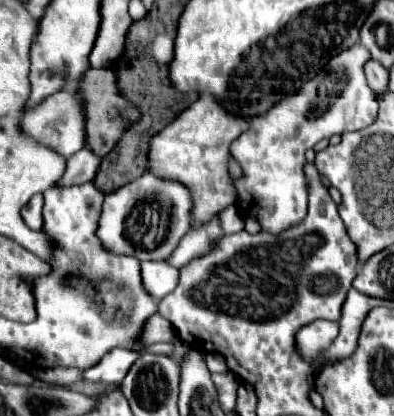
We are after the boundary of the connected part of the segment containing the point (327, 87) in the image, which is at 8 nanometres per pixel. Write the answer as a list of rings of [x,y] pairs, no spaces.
[[[360,44],[340,52],[332,60],[332,70],[320,72],[314,80],[304,84],[300,88],[300,92],[280,100],[280,104],[272,106],[264,116],[252,118],[250,128],[240,138],[234,140],[230,150],[232,150],[232,156],[240,162],[242,170],[244,170],[244,178],[236,180],[238,206],[232,204],[232,206],[228,206],[226,210],[220,212],[222,228],[224,228],[226,234],[234,234],[234,232],[244,230],[246,216],[256,216],[262,224],[262,230],[268,230],[272,234],[278,234],[278,232],[282,232],[290,226],[296,226],[306,216],[306,204],[308,204],[308,180],[306,180],[306,174],[304,174],[304,164],[306,164],[304,154],[306,154],[306,150],[316,146],[324,138],[332,138],[334,134],[342,136],[344,132],[354,132],[354,130],[366,128],[376,120],[378,102],[374,98],[374,92],[368,88],[366,76],[364,76],[364,64],[368,60],[370,60],[370,52]]]

